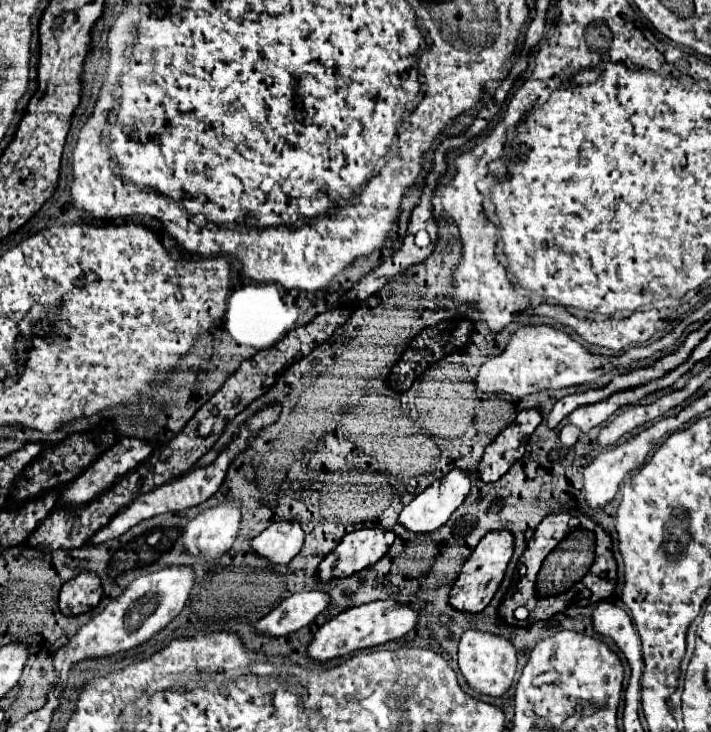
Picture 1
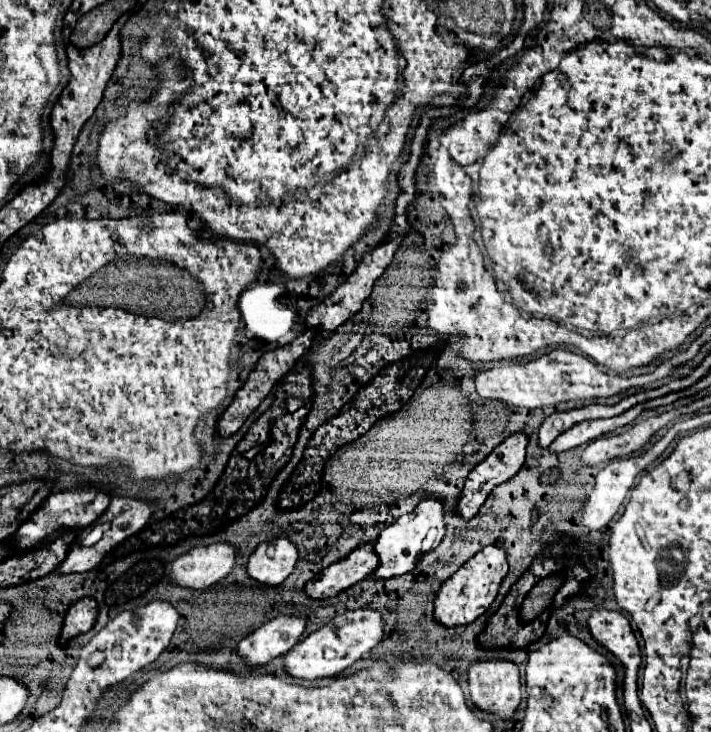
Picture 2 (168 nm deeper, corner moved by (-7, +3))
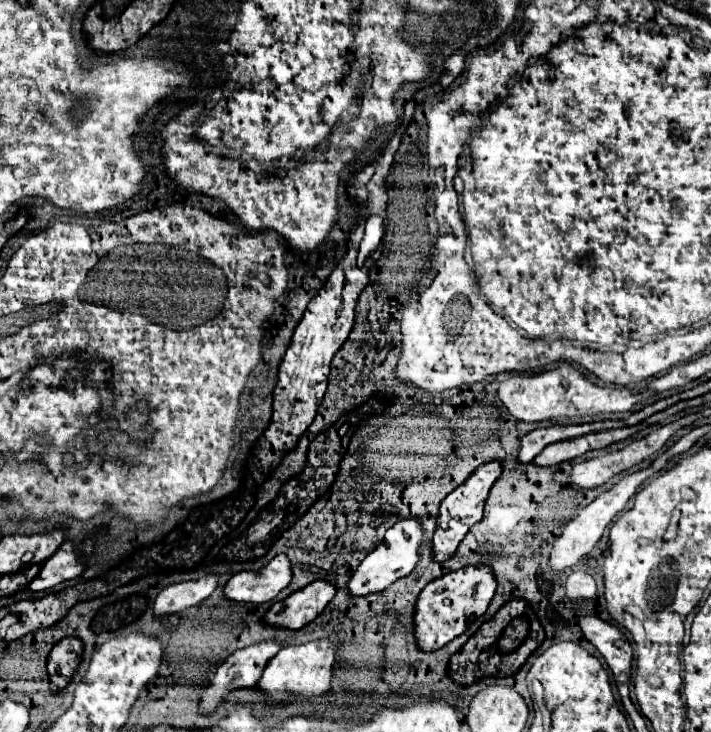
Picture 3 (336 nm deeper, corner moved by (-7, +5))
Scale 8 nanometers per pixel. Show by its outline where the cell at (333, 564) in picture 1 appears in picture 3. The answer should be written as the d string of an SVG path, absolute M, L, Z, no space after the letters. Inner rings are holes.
M316 580L306 588L290 594L286 600L272 604L272 608L262 616L262 622L274 628L298 630L314 620L326 604L334 598L334 586L324 580Z

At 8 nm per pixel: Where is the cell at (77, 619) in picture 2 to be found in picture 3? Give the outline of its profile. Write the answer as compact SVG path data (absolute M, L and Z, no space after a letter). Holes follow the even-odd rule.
M66 638L54 646L48 658L52 694L58 694L68 686L68 682L76 674L76 666L80 664L80 658L82 658L82 642L78 638Z

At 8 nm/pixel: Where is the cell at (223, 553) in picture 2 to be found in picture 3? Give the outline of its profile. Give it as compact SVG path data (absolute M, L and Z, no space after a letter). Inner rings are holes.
M206 576L196 582L182 582L182 584L172 584L166 586L156 602L154 602L154 618L164 618L176 612L182 612L190 606L202 604L218 586L216 576Z

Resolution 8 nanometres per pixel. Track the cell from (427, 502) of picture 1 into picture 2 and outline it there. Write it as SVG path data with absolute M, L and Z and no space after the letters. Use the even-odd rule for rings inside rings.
M424 498L412 512L400 516L392 526L382 530L382 534L376 540L376 554L380 558L380 566L376 568L376 578L390 578L398 574L410 572L420 556L428 550L434 550L440 540L446 534L446 522L444 522L444 500L442 498Z

